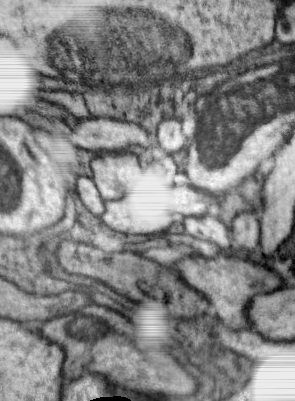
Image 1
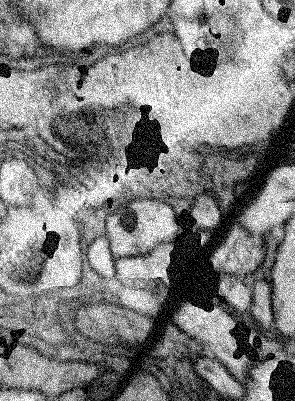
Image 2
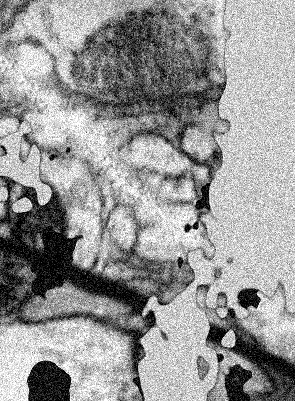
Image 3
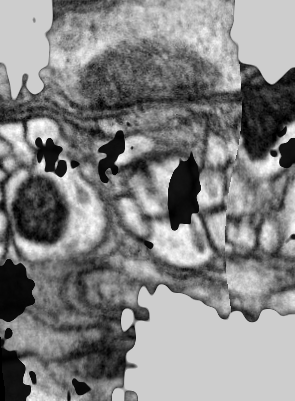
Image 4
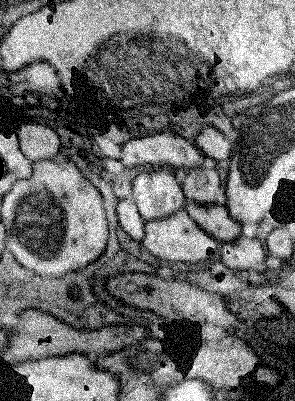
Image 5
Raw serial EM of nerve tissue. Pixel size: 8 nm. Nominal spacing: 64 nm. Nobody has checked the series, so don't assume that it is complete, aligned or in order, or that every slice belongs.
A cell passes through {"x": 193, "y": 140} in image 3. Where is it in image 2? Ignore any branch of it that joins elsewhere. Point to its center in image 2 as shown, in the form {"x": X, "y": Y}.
{"x": 208, "y": 216}

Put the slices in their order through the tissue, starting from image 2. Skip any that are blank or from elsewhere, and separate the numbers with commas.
2, 4, 1, 5, 3

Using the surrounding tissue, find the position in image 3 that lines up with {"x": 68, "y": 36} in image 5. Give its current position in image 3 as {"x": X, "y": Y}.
{"x": 61, "y": 28}

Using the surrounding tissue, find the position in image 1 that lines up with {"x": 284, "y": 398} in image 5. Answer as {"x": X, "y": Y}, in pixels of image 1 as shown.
{"x": 213, "y": 400}

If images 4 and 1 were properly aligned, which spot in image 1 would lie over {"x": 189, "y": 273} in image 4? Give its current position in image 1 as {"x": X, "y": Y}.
{"x": 142, "y": 237}

